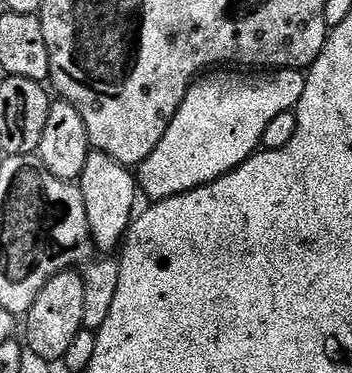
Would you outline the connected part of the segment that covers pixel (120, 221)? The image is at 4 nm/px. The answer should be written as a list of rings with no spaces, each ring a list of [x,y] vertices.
[[[92,149],[91,155],[85,160],[85,168],[81,168],[77,185],[81,200],[85,200],[85,216],[89,220],[94,249],[99,252],[118,251],[137,214],[135,197],[140,197],[141,194],[132,167],[122,166],[120,162],[113,160],[113,156],[105,156],[105,152]]]

